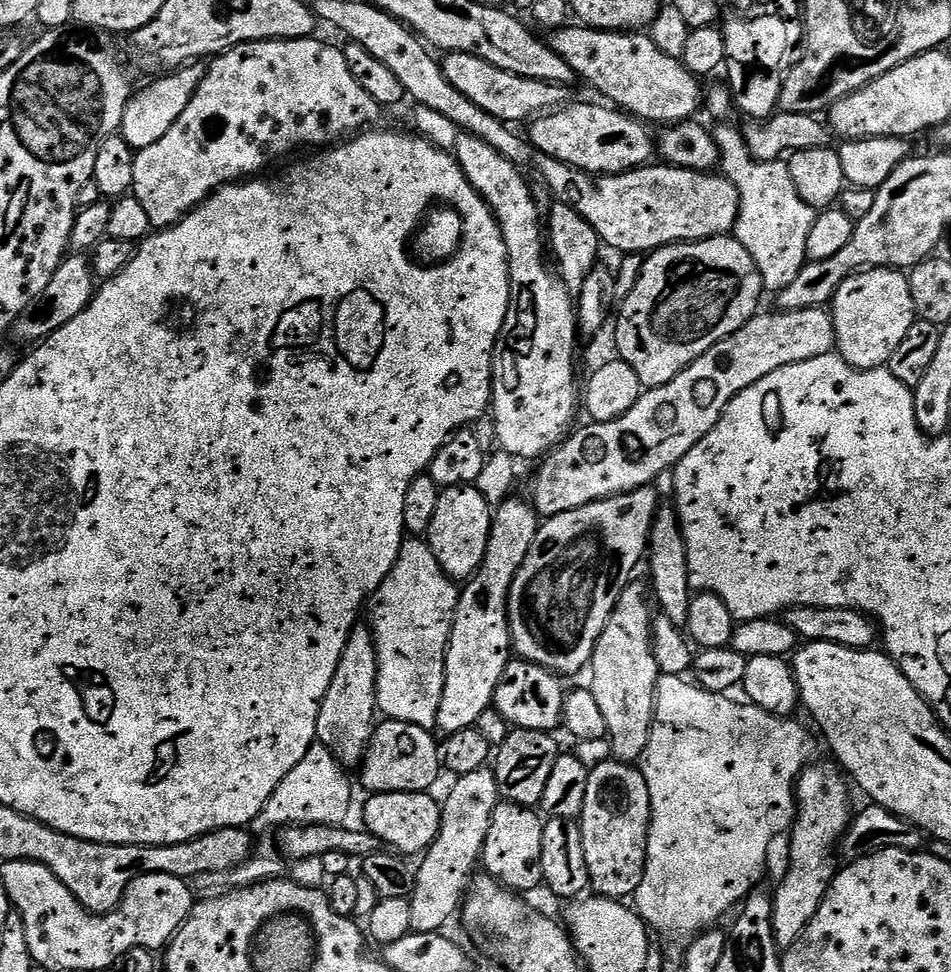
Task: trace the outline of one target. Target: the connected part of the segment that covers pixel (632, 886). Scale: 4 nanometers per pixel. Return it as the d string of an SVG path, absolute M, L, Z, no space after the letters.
M611 758L590 768L589 780L586 782L585 801L582 802L578 823L582 830L582 850L586 850L588 883L595 895L621 902L635 897L638 886L642 882L642 874L646 870L646 850L651 821L650 790L646 786L646 778L639 767Z

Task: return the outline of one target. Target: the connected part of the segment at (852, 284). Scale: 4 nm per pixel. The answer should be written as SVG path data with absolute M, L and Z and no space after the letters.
M870 268L853 272L838 286L830 301L832 325L836 335L835 351L855 368L882 368L890 354L916 321L907 275L894 268Z

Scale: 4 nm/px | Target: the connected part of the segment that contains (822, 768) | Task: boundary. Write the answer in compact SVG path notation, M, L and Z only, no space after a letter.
M813 762L800 773L800 779L795 786L796 794L796 818L792 821L790 837L792 841L788 844L788 873L784 881L777 886L772 896L773 904L773 936L776 939L776 946L780 950L787 950L791 944L806 930L806 926L818 914L818 906L822 906L824 896L828 892L828 886L832 883L832 877L837 871L838 863L832 857L832 847L839 845L844 839L844 833L854 816L854 807L848 801L848 788L850 784L842 775L839 767L831 763L819 764Z

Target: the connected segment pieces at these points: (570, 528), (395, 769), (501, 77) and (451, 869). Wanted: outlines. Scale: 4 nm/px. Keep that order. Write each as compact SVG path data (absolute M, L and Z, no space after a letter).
M655 487L636 488L633 492L625 492L618 496L608 496L605 500L595 500L586 506L578 506L574 510L566 510L557 516L547 517L541 523L538 534L534 538L534 542L530 546L530 554L526 554L526 558L522 562L521 568L514 575L513 584L510 586L508 594L508 624L509 634L511 636L511 651L515 653L521 660L529 660L531 664L537 664L548 669L549 672L555 672L561 677L567 678L575 672L580 672L589 667L592 663L592 655L594 654L594 646L598 642L598 638L602 634L602 630L606 626L606 622L610 618L610 614L614 610L616 600L621 594L622 589L629 583L632 571L645 559L648 549L648 534L652 528L652 522L657 516L658 503L656 504Z
M385 719L377 723L364 754L364 761L358 765L365 793L432 790L436 779L442 776L442 748L432 735L427 728L401 720Z
M447 53L443 57L442 67L450 86L454 86L454 90L466 94L466 98L470 98L470 102L474 102L474 106L486 110L486 114L494 114L494 118L505 122L531 121L541 114L547 114L561 107L569 99L569 97L567 98L569 89L563 84L538 82L534 78L515 76L506 70L498 70L498 66L494 66L474 54Z
M485 766L482 770L474 770L474 774L455 777L452 789L448 792L448 797L443 797L442 811L440 814L440 829L436 835L436 840L423 853L422 859L416 868L416 879L418 883L414 886L409 899L410 922L413 932L440 932L452 920L452 915L459 913L462 908L462 901L465 899L470 879L474 871L472 867L477 867L478 861L484 854L484 843L486 834L490 830L490 818L494 814L498 803L499 790L496 785L495 774L491 767Z

